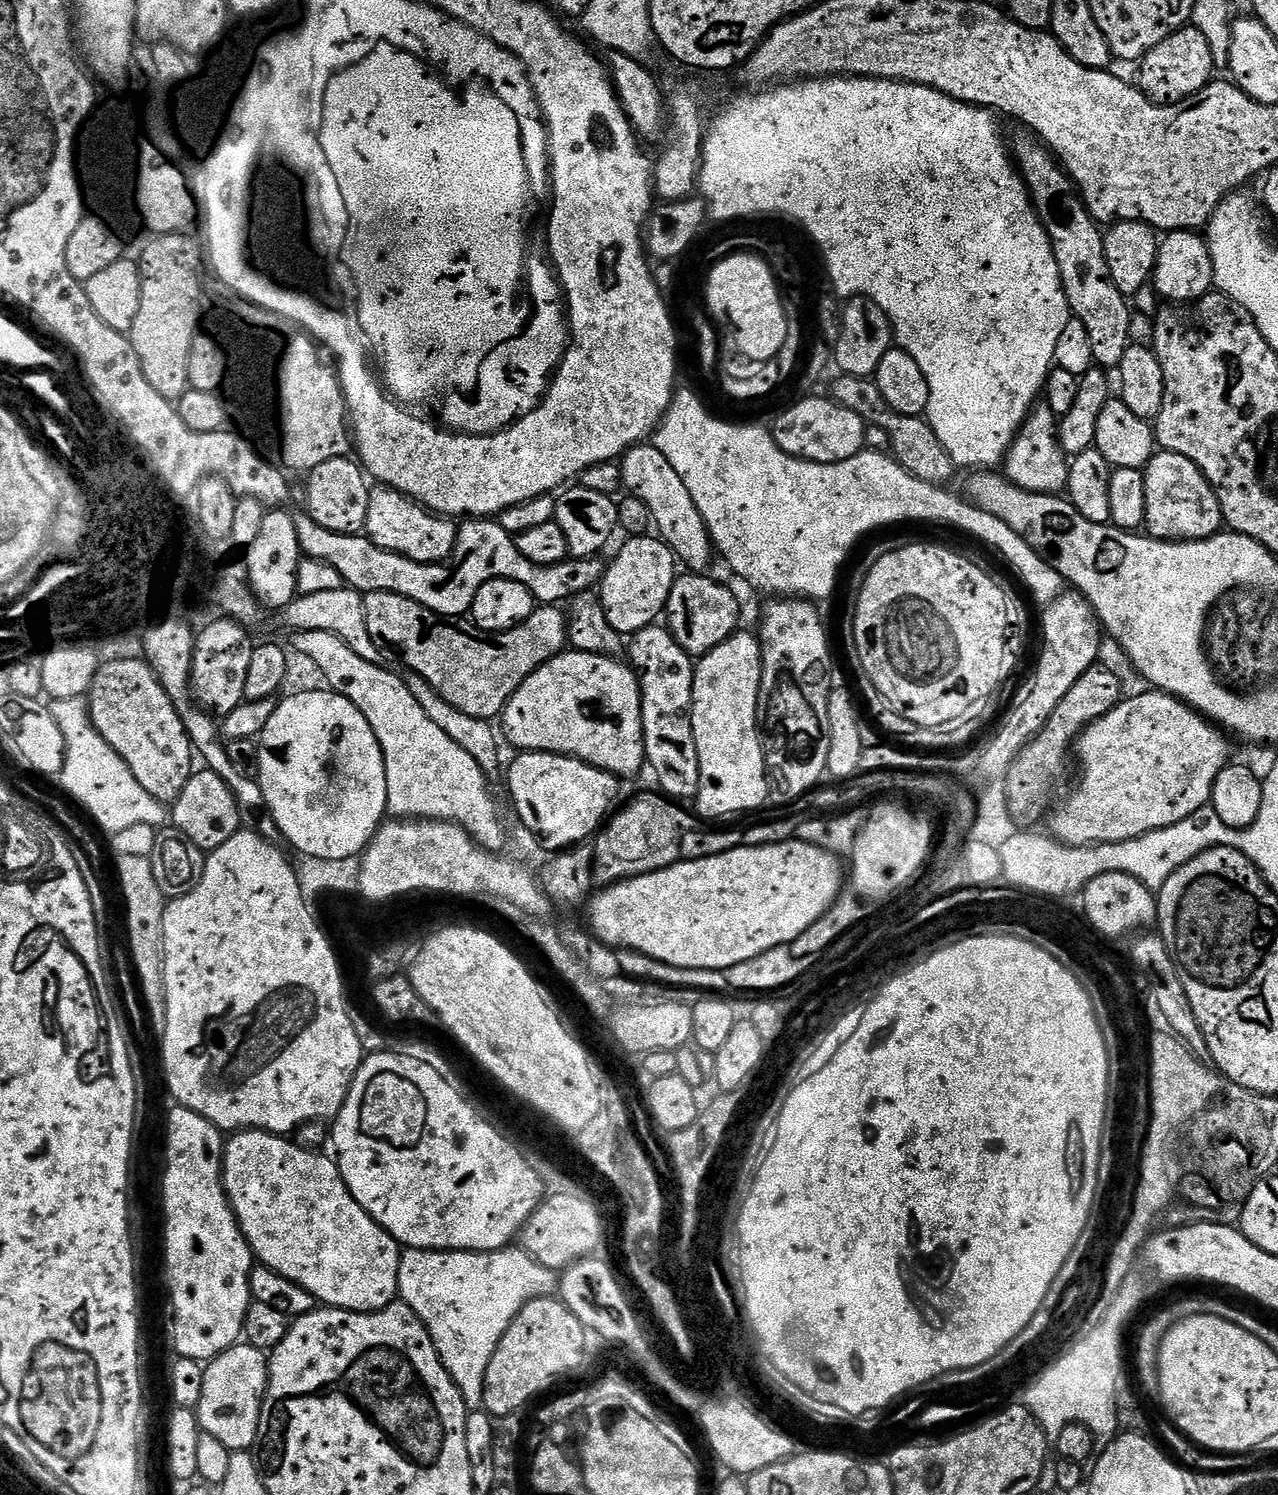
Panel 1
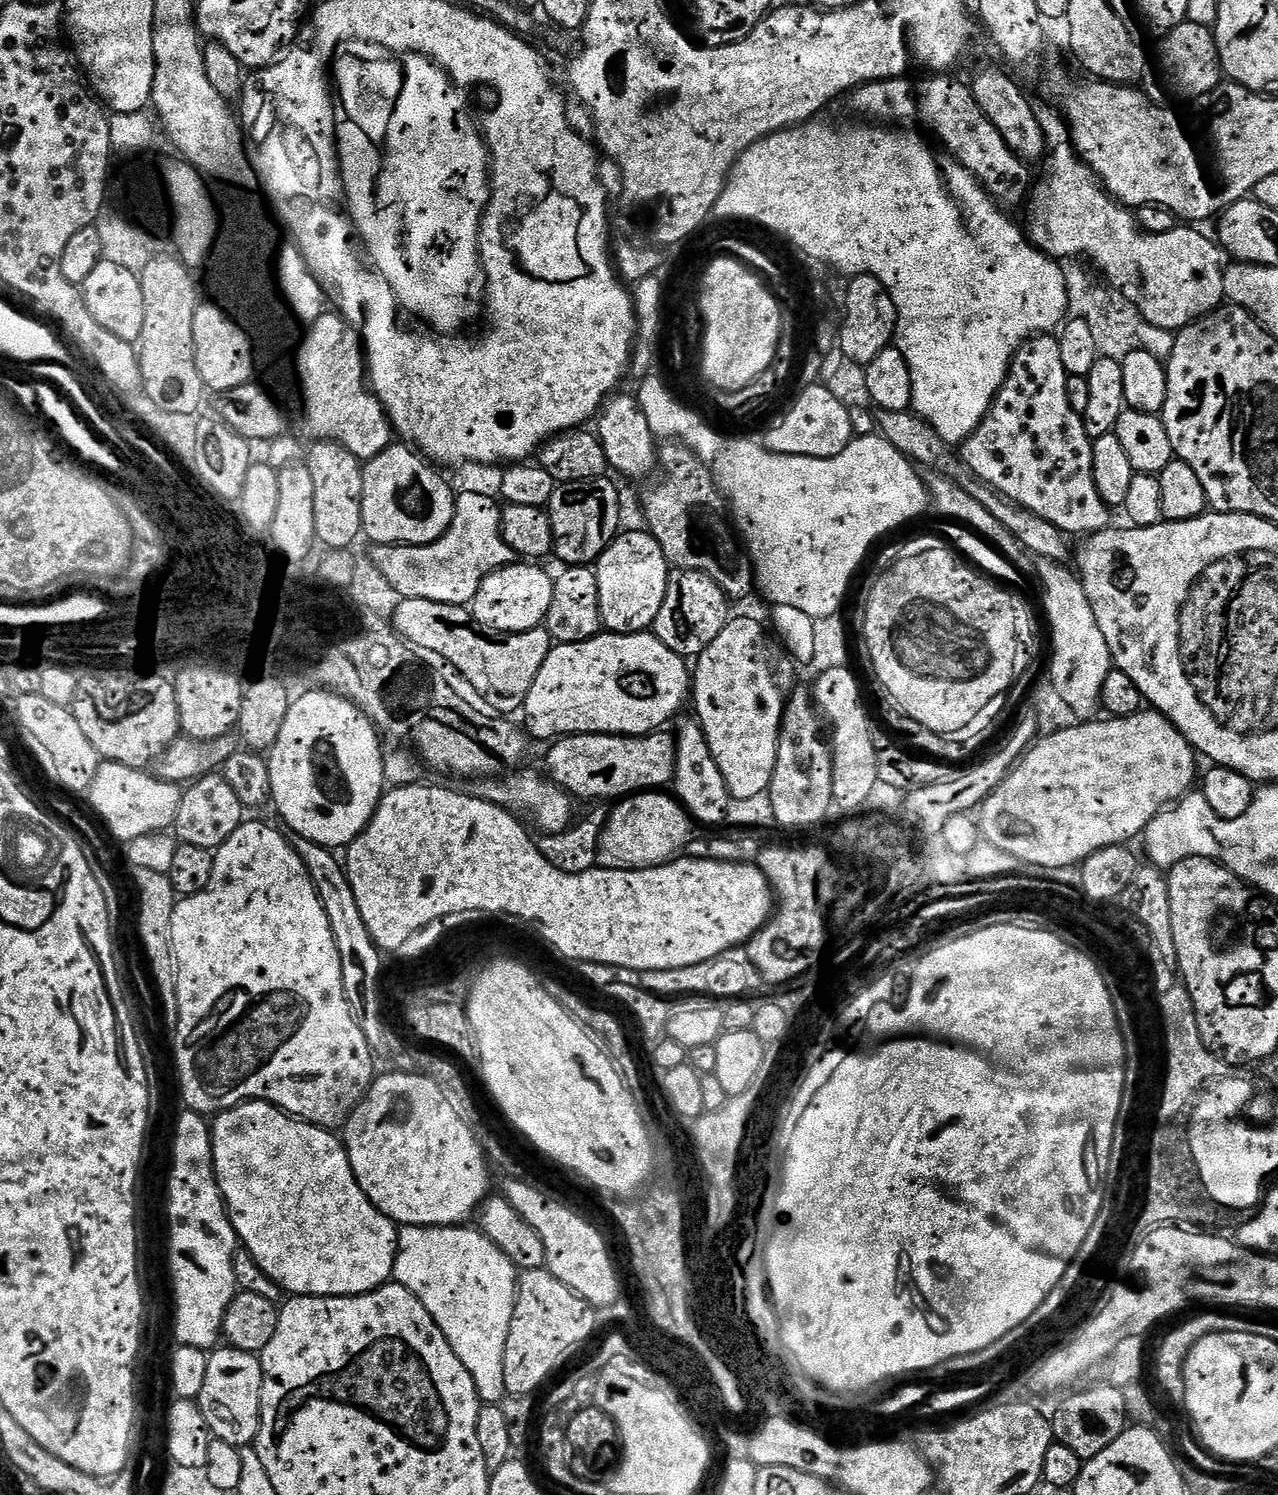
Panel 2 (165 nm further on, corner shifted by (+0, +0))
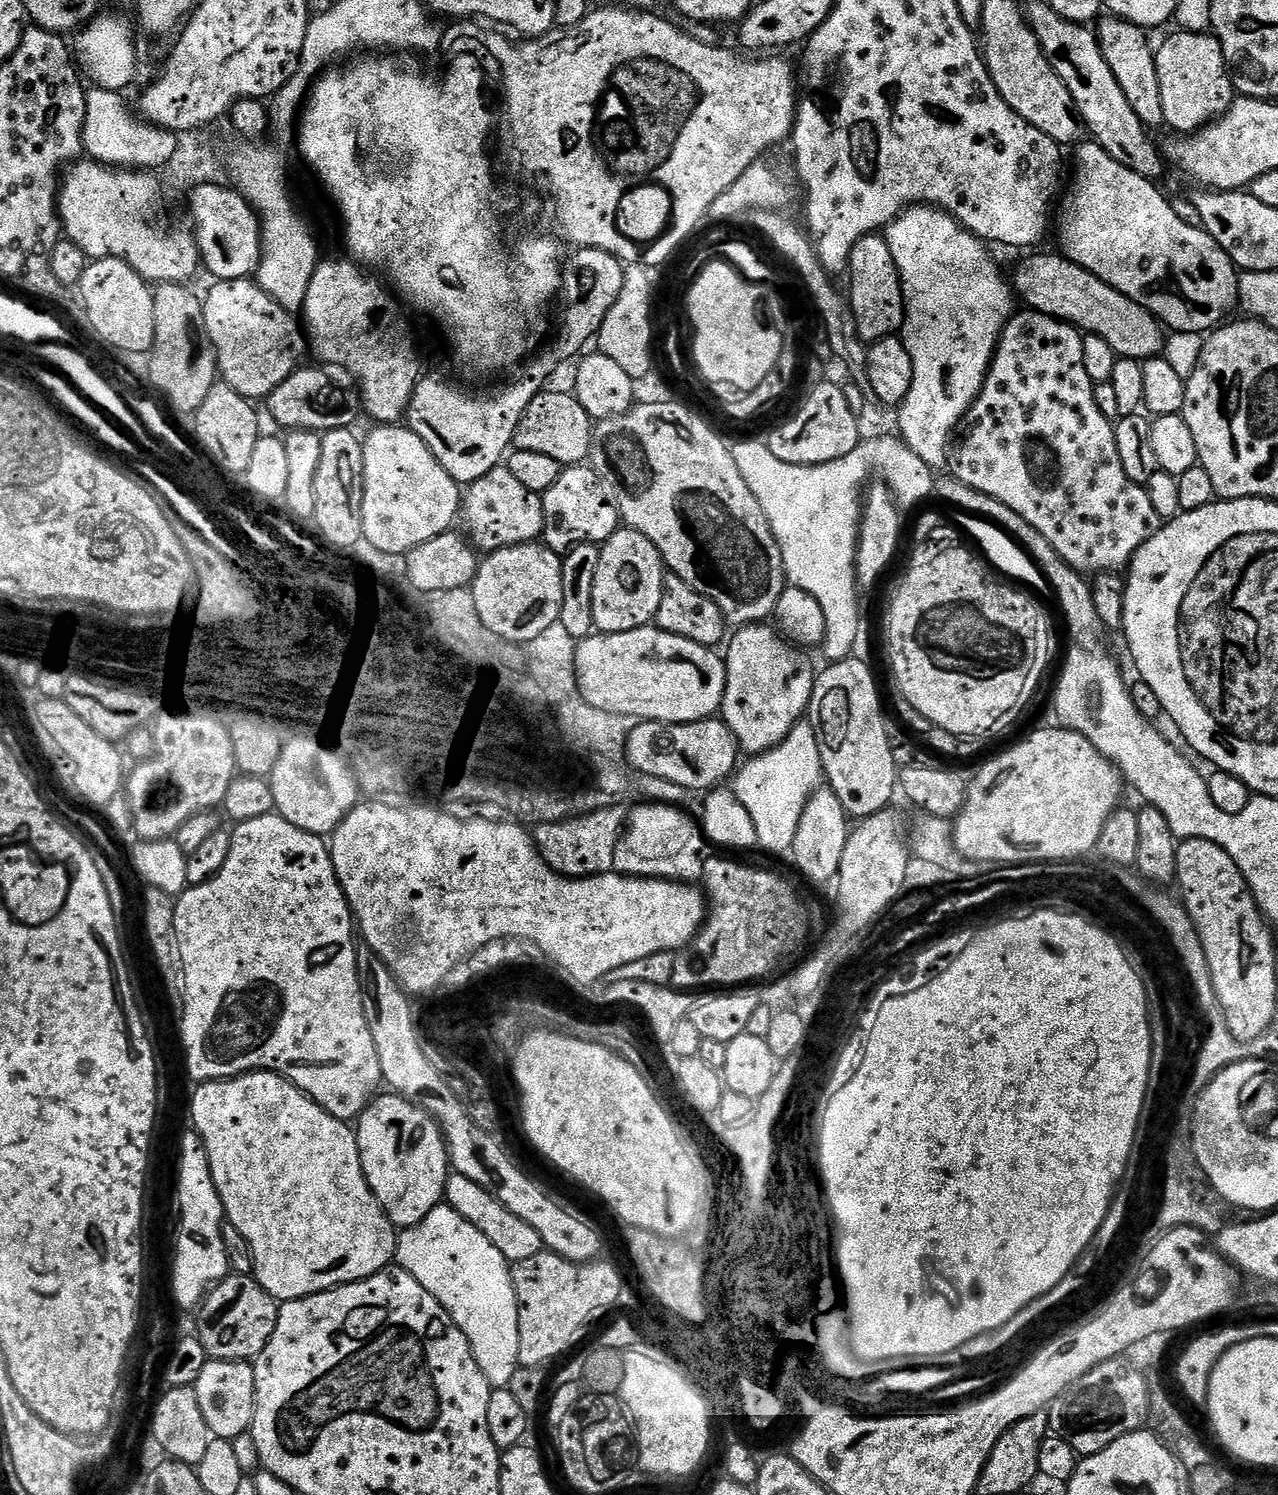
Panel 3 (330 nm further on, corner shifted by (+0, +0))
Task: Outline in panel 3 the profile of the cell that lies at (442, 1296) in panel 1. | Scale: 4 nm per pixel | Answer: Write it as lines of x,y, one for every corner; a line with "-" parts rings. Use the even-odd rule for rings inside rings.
441,1202
415,1228
405,1228
397,1235
394,1260
399,1268
422,1282
424,1289
443,1306
452,1323
462,1330
482,1374
491,1382
493,1389
507,1388
520,1364
518,1302
508,1259
481,1232
474,1230
474,1226
470,1226
462,1214
455,1212
447,1202

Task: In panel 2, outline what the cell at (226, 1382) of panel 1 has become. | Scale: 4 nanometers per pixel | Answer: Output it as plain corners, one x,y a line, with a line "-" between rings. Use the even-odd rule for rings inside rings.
220,1346
209,1355
206,1383
198,1398
200,1413
215,1439
237,1446
248,1446
255,1441
260,1429
260,1399
262,1398
262,1366
259,1355
237,1348

